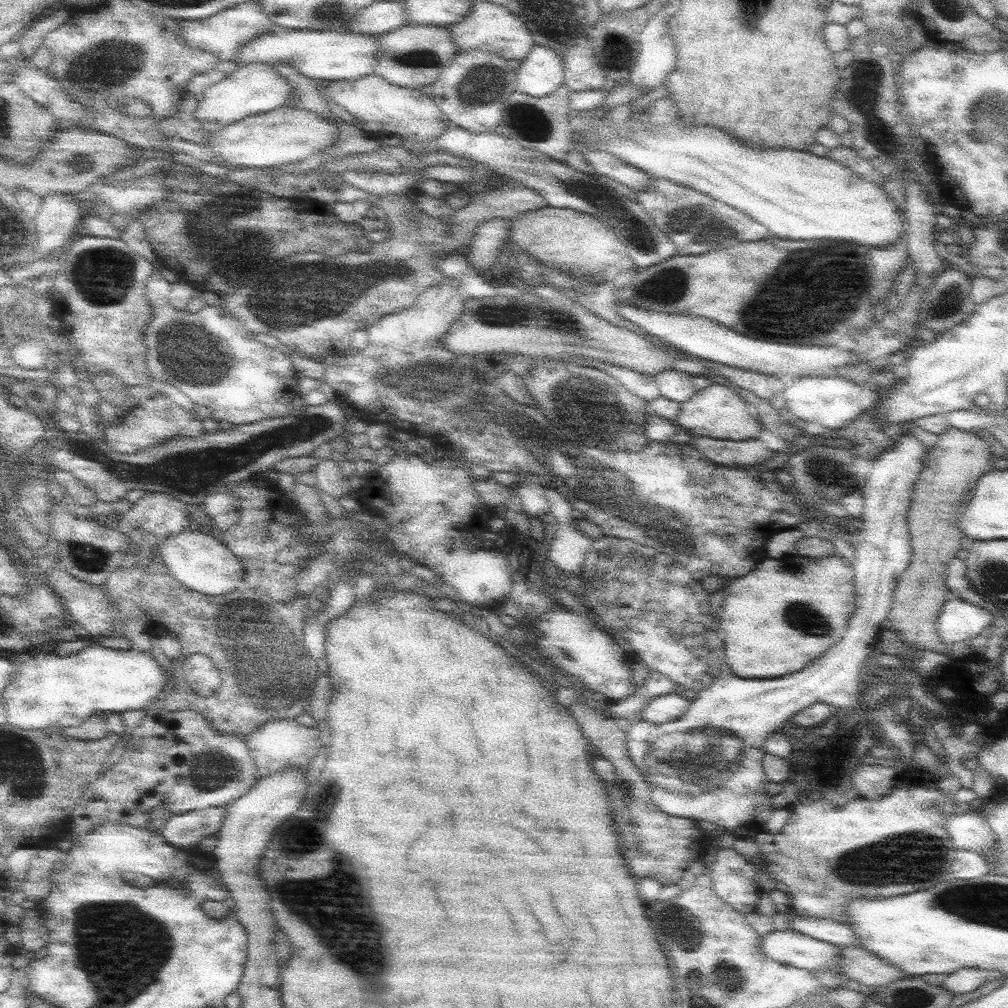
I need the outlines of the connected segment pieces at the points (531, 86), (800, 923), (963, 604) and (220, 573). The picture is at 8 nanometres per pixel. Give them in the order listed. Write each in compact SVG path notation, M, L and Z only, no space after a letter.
M535 44L517 71L518 91L544 98L565 83L564 59L552 48Z
M786 910L786 916L792 917L788 929L803 932L824 942L830 942L840 949L844 947L860 947L860 939L848 923L840 923L830 919L815 916L801 916L791 910Z
M955 595L946 601L938 618L937 629L946 644L974 638L990 628L994 620L986 608L980 608Z
M188 528L158 544L157 552L185 587L205 595L218 596L236 590L245 580L244 563L220 539L197 528Z

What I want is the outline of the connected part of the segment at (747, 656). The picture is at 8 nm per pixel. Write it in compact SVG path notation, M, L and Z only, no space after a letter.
M834 553L827 557L819 559L803 558L798 561L794 567L790 567L788 562L782 559L773 559L768 556L760 558L760 564L757 564L748 574L737 577L732 583L725 588L725 599L723 604L723 612L718 619L718 627L723 633L723 641L725 642L724 658L730 665L730 668L745 679L775 679L781 676L791 675L806 668L813 660L820 658L831 646L834 646L847 631L850 617L854 615L855 608L855 584L854 584L854 567L848 559L845 559L840 553Z

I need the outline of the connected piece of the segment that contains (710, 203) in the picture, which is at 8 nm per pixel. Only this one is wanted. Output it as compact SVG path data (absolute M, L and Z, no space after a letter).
M650 177L653 178L653 183L637 193L637 200L655 220L656 226L676 245L678 255L700 256L704 252L730 248L738 242L754 242L768 236L768 227L749 214L687 184Z

